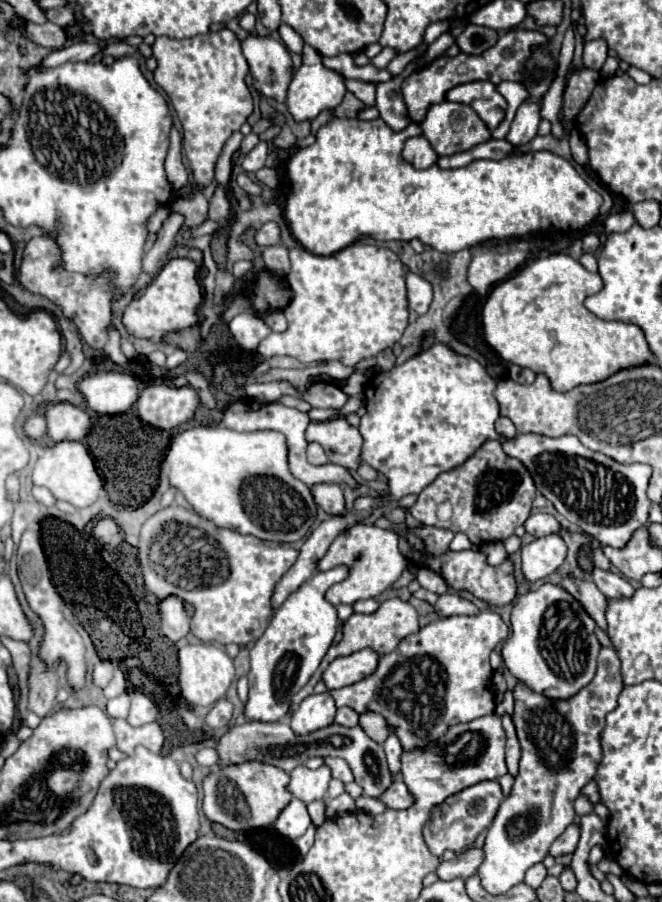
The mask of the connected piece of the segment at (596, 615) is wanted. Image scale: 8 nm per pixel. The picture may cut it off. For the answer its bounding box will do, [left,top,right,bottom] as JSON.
[562,576,606,630]

